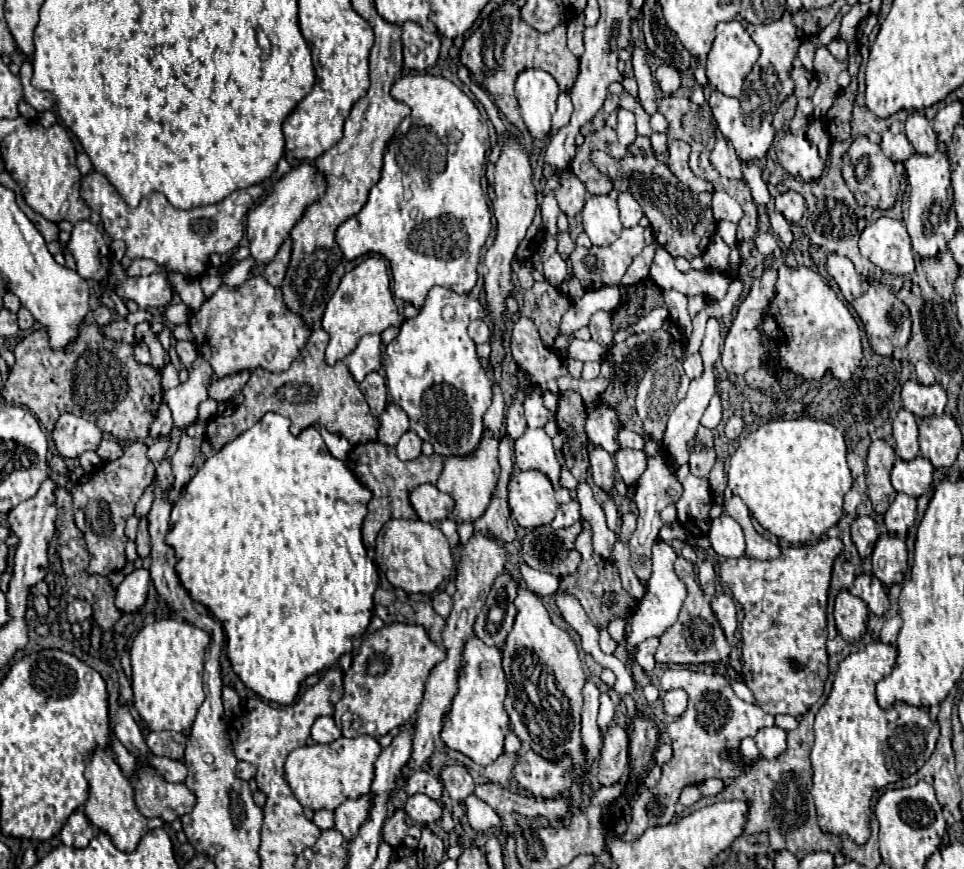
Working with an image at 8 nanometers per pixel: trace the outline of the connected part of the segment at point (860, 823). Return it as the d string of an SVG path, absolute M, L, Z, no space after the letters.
M880 638L872 640L864 650L846 656L836 672L832 692L824 706L816 714L814 722L814 746L812 746L812 770L814 770L814 786L812 796L816 802L818 824L822 830L840 834L846 832L856 844L864 844L870 838L870 800L872 794L902 778L912 776L924 762L932 756L936 748L936 740L940 734L938 722L930 718L930 710L926 706L908 706L898 702L890 708L880 708L876 702L876 682L882 680L896 662L898 648L894 644L884 644Z

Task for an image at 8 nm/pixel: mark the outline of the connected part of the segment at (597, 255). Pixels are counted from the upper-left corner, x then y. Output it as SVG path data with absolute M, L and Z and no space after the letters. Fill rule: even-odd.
M632 226L632 228L624 228L612 246L592 246L592 248L576 246L576 250L570 254L570 258L572 258L574 272L580 280L580 284L584 286L584 290L590 292L590 290L598 290L602 286L616 286L616 288L620 288L620 294L622 294L620 302L622 304L628 302L636 294L636 288L634 286L622 286L618 276L622 276L626 272L626 268L630 266L630 262L642 252L642 248L644 248L642 232L644 232L642 226Z

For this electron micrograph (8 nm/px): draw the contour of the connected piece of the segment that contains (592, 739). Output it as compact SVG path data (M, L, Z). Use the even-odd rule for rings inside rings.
M588 680L584 686L584 708L582 708L582 742L586 748L586 770L592 764L592 760L596 758L596 754L602 748L602 732L596 724L596 714L598 714L598 696L600 690L598 686Z

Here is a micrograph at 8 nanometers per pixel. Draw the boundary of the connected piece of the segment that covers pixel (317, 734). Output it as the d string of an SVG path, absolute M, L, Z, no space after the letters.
M322 716L314 722L312 726L312 740L320 742L320 744L328 744L332 740L340 738L340 730L336 728L334 720L330 716Z

